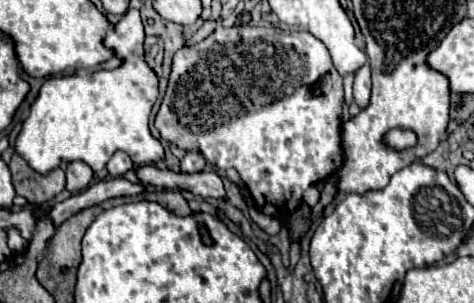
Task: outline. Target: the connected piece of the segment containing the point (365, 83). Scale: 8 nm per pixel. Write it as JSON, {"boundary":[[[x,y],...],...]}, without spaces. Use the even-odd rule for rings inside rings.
{"boundary":[[[365,64],[361,70],[355,74],[355,84],[353,84],[353,96],[359,108],[369,106],[369,96],[371,96],[371,70]]]}

